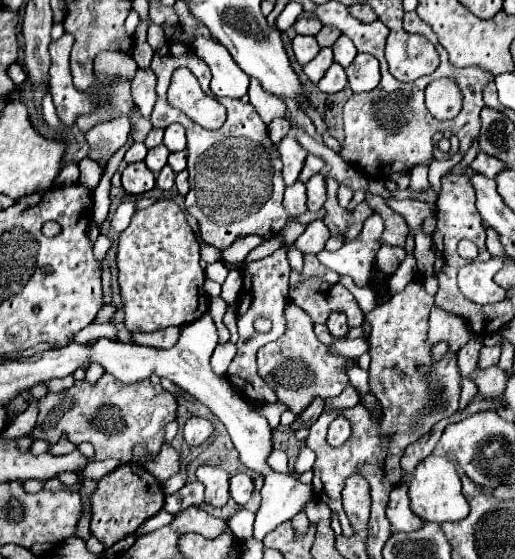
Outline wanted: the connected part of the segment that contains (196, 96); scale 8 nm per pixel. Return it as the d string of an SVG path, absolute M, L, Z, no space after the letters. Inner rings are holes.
M178 68L174 72L168 88L168 102L208 130L220 128L226 120L225 107L202 92L196 76L188 68Z

